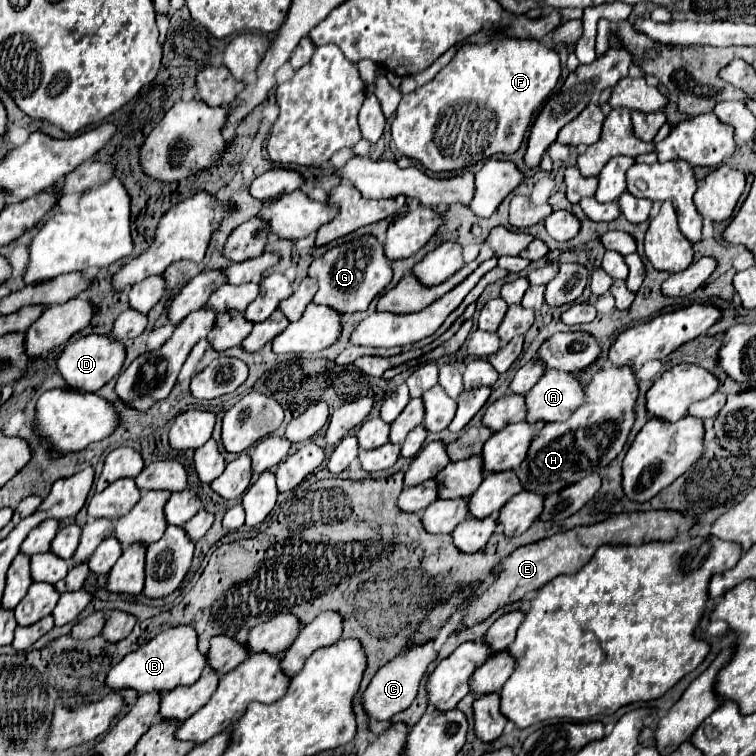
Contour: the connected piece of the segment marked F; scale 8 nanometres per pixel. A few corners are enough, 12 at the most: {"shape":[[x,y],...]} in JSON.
{"shape":[[537,40],[467,44],[391,136],[431,172],[513,154],[551,96]]}

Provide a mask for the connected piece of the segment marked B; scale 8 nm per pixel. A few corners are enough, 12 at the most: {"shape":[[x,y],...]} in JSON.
{"shape":[[193,626],[163,630],[105,678],[165,694],[207,668]]}

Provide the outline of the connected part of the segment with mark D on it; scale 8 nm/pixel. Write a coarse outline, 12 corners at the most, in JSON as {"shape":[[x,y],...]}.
{"shape":[[91,334],[55,364],[67,388],[97,392],[125,362],[125,346]]}

